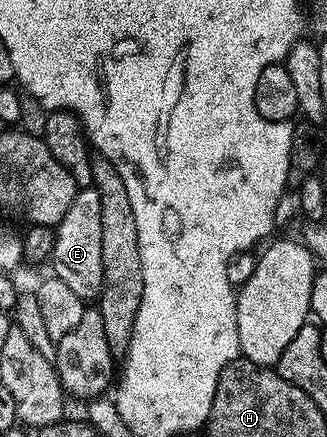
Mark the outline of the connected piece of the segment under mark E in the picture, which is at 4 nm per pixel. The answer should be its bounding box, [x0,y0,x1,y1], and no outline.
[51,188,103,300]

